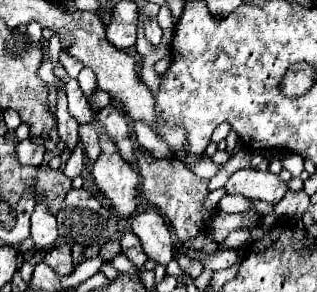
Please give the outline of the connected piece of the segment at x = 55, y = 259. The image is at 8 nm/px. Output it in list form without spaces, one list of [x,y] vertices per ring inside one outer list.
[[[60,244],[56,248],[52,248],[50,252],[46,252],[44,262],[58,274],[58,276],[66,276],[74,270],[74,262],[70,256],[70,246],[68,244]]]

